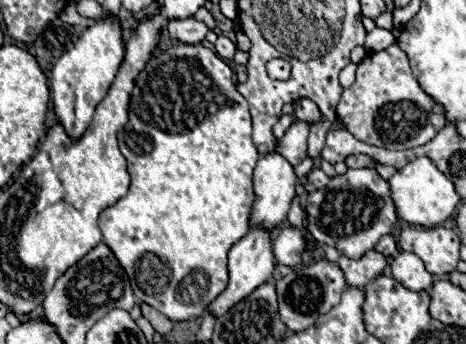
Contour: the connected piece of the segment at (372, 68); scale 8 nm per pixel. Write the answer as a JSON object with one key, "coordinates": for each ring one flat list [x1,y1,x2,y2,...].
{"coordinates":[[393,43,391,47,387,47,379,53,369,53,361,61,359,67,357,67,355,83,343,91,341,101,337,105,337,117,341,117,341,121,349,133,353,133,359,141,365,141,365,143,377,145,377,147,385,147,385,149,419,147,419,145,425,145,427,141,431,141,439,133,437,125,439,125,439,117,443,117,443,113,435,115,433,109,443,109,443,107,421,89,419,81,411,73,405,51,397,43]]}

